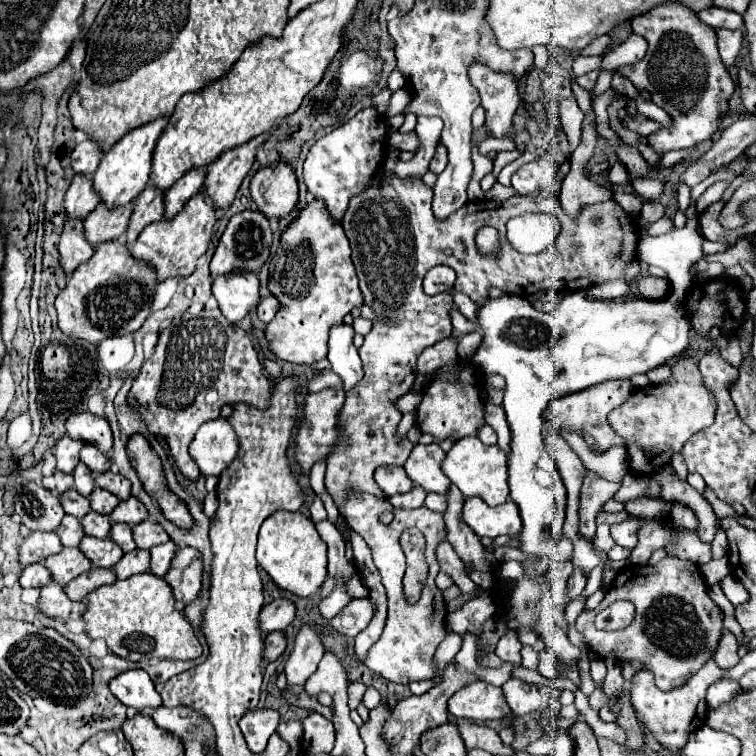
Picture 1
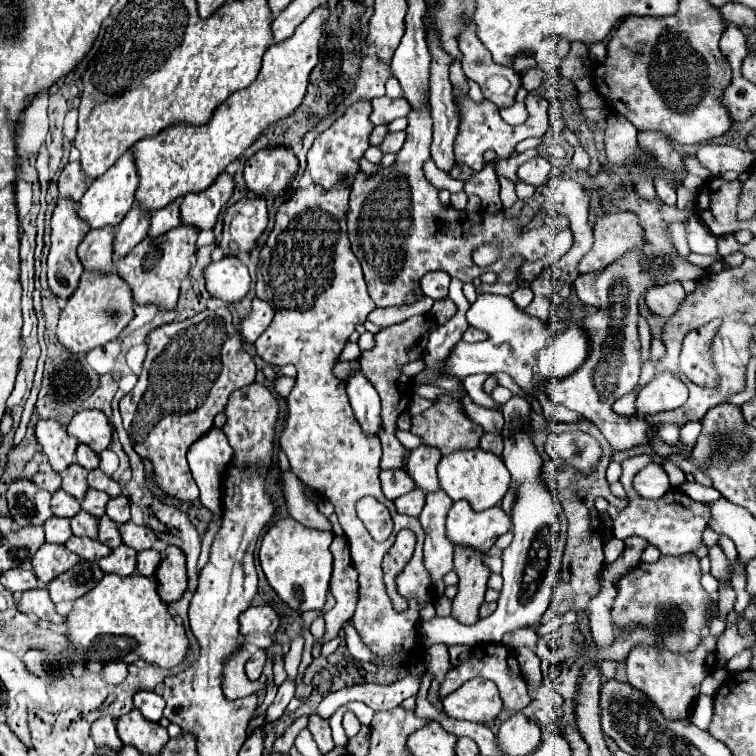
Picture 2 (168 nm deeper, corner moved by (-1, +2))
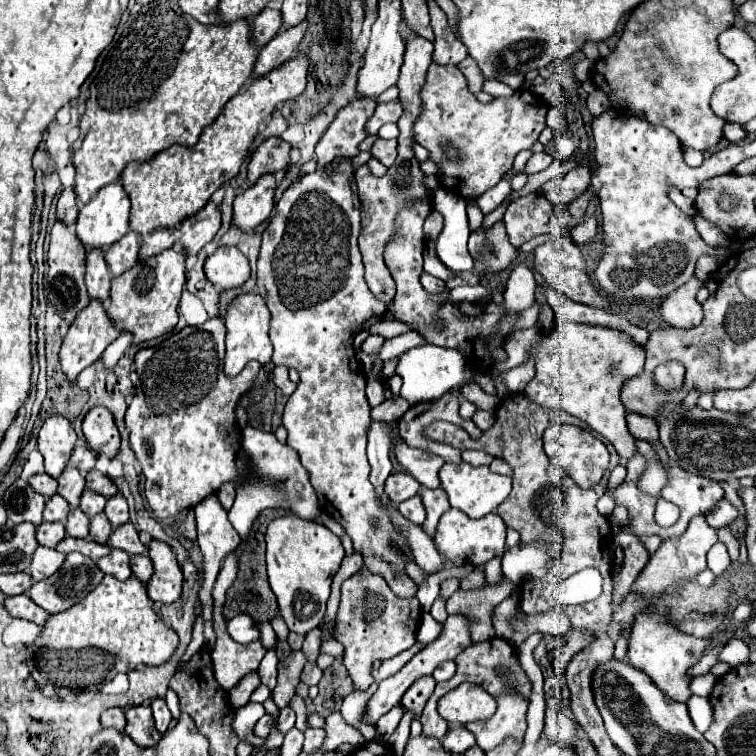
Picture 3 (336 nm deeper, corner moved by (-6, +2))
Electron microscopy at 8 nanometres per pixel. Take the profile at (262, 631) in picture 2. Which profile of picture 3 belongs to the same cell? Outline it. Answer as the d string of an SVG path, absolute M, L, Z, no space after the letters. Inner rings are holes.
M237 614L227 622L227 634L231 638L235 638L235 642L239 644L251 644L255 640L259 640L259 628L255 624L255 620L247 614Z

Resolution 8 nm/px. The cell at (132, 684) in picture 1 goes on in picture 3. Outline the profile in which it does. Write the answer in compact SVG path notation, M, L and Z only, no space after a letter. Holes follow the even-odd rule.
M155 698L153 702L151 702L151 708L153 708L153 716L155 716L155 728L161 732L161 734L165 734L167 732L167 728L169 728L169 722L171 722L171 712L169 712L169 708L167 708L167 704L165 704L165 700L161 700L161 698Z

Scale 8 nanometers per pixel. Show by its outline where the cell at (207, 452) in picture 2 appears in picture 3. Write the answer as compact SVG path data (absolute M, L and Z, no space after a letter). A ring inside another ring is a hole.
M209 496L205 498L203 502L199 502L195 508L195 518L197 518L197 544L201 548L201 554L203 554L203 576L201 576L201 588L199 588L199 602L203 606L203 636L205 636L205 650L213 650L213 642L217 640L215 638L215 630L213 630L213 618L211 618L211 610L213 610L213 598L211 598L211 588L215 584L215 578L219 574L219 568L221 568L221 562L225 558L225 554L233 552L239 544L241 544L241 538L239 534L233 530L233 526L229 524L229 518L227 518L227 512L223 510L223 506L219 504L217 496Z

